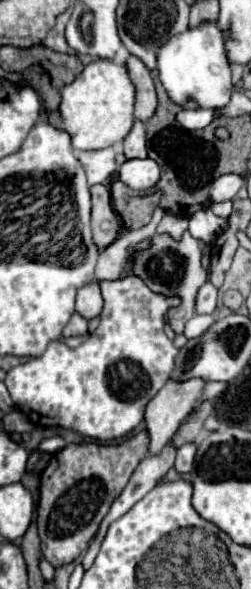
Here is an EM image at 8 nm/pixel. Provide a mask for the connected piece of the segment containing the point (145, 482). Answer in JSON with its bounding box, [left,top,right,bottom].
[83,444,175,570]

